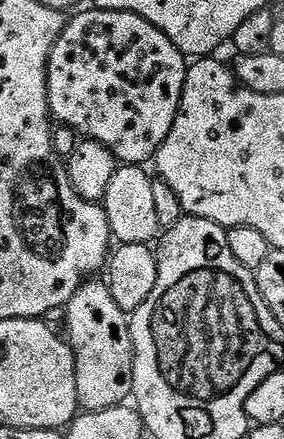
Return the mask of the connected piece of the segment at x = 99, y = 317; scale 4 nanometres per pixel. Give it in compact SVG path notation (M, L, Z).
M88 281L67 302L66 338L75 355L77 397L83 411L100 411L126 404L133 389L133 337L128 312L113 301L113 293L106 282Z

